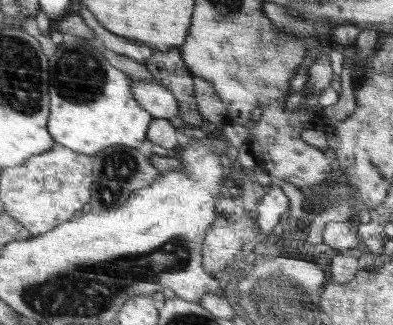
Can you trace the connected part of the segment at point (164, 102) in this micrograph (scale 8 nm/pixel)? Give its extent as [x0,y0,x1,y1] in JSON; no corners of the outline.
[132,80,178,121]

